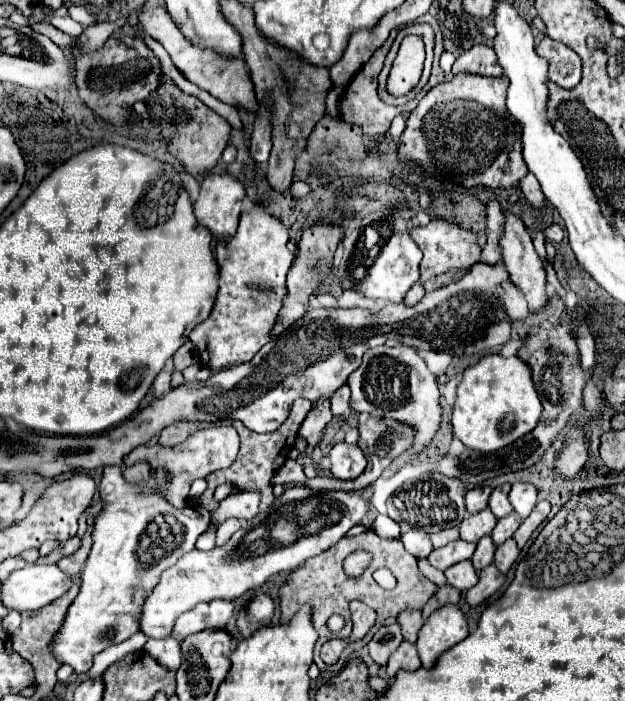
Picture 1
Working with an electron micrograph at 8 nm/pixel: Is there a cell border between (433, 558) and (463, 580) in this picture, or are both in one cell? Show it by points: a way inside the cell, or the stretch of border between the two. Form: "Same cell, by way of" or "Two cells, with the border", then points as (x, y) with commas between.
Two cells, with the border (445, 572), (446, 569), (448, 569), (448, 567), (451, 567), (456, 563), (460, 563), (460, 561), (471, 560)

